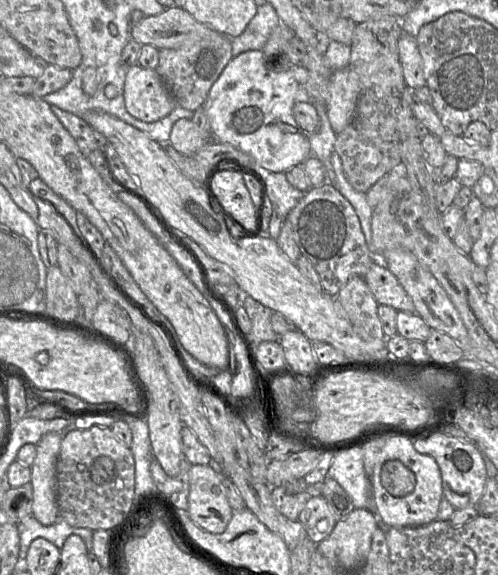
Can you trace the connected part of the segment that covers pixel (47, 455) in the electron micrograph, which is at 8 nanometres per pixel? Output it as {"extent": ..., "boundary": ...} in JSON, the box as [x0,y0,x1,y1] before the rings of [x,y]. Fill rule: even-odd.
{"extent":[30,432,65,525],"boundary":[[[50,432],[36,444],[37,454],[31,465],[30,481],[33,487],[32,515],[43,525],[63,522],[57,505],[57,463],[65,435]]]}

